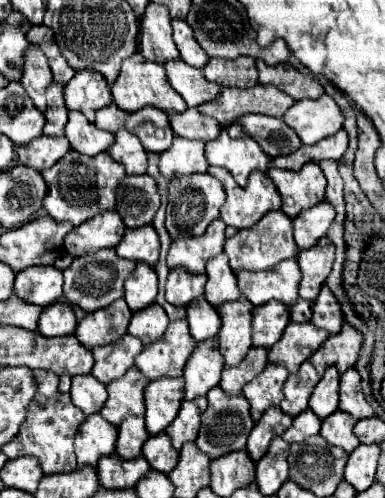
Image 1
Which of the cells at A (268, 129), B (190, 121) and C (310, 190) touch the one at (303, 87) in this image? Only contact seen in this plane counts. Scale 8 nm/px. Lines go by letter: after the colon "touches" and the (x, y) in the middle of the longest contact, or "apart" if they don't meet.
A: apart
B: apart
C: apart

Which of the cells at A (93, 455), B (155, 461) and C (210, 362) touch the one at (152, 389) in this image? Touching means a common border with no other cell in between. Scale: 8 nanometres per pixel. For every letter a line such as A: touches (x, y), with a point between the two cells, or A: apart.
A: apart
B: touches (158, 433)
C: touches (183, 387)

